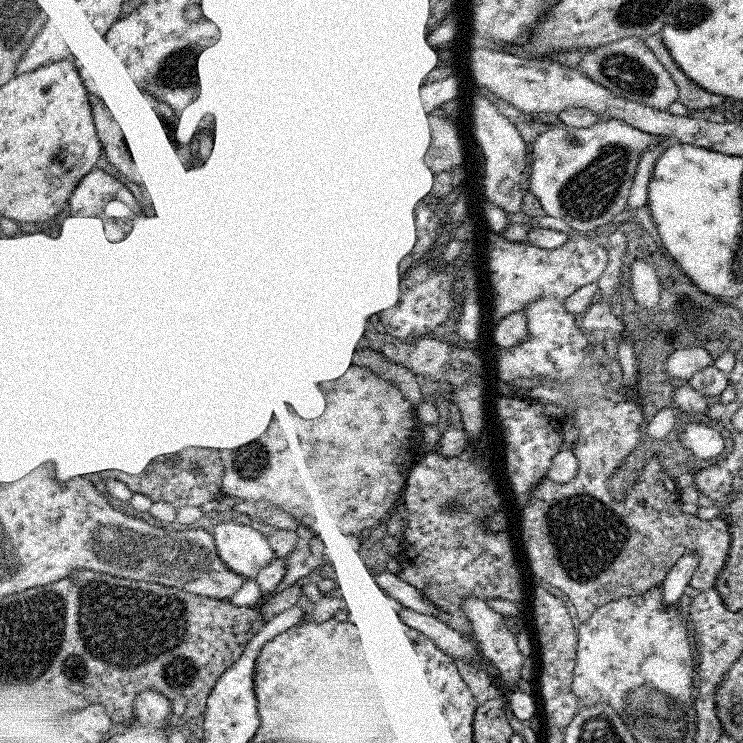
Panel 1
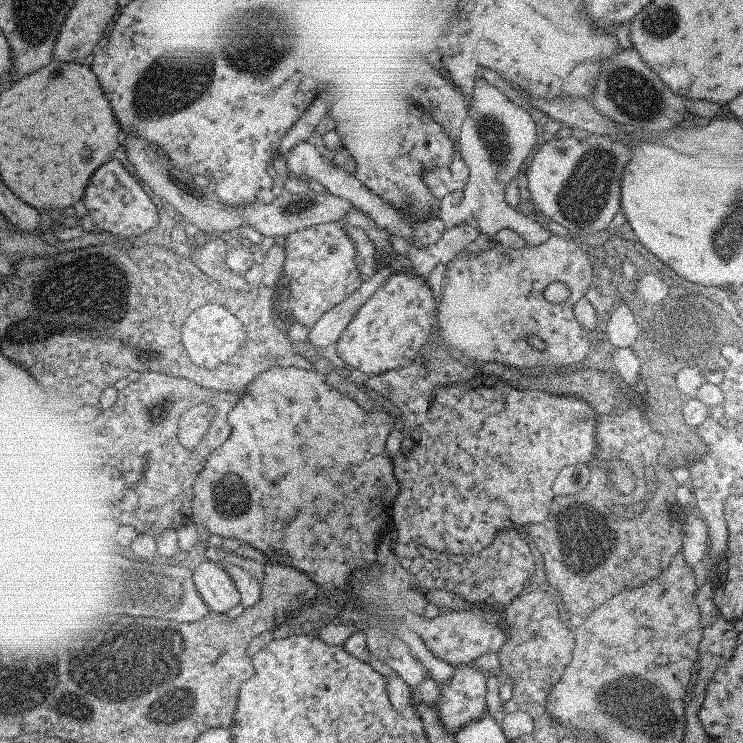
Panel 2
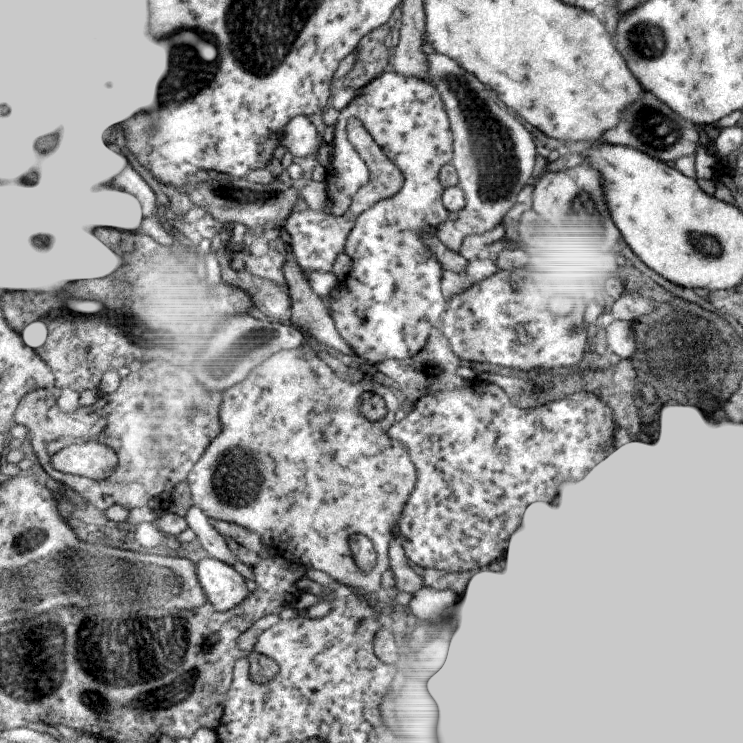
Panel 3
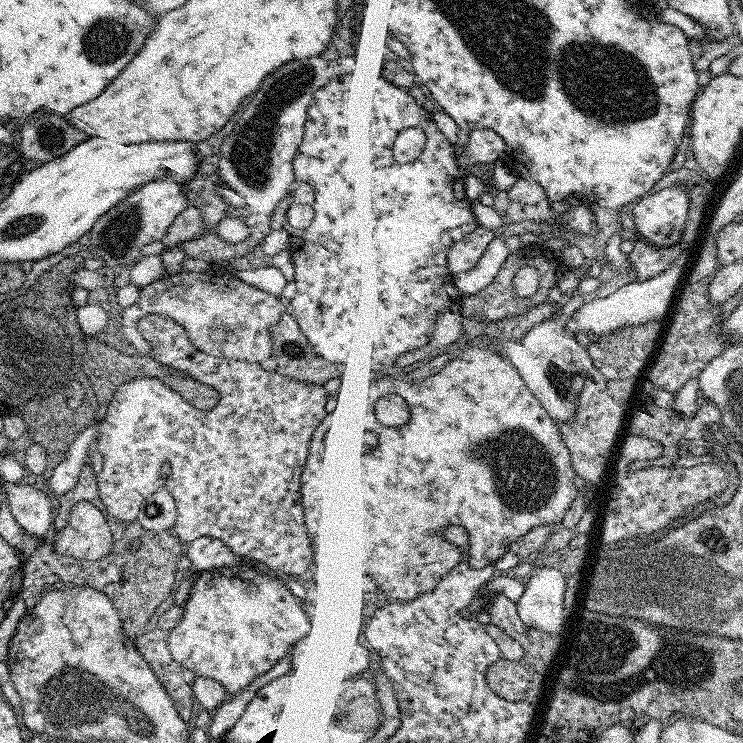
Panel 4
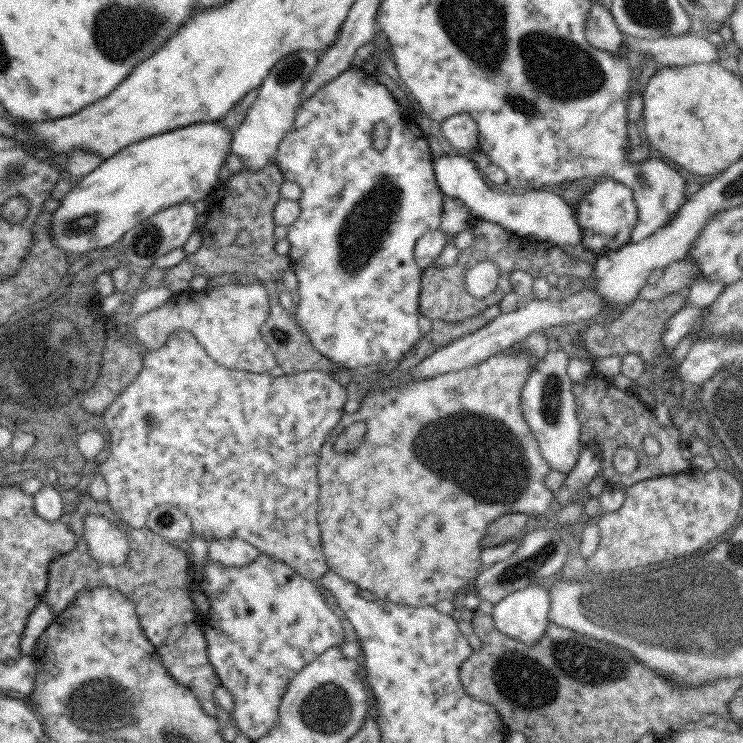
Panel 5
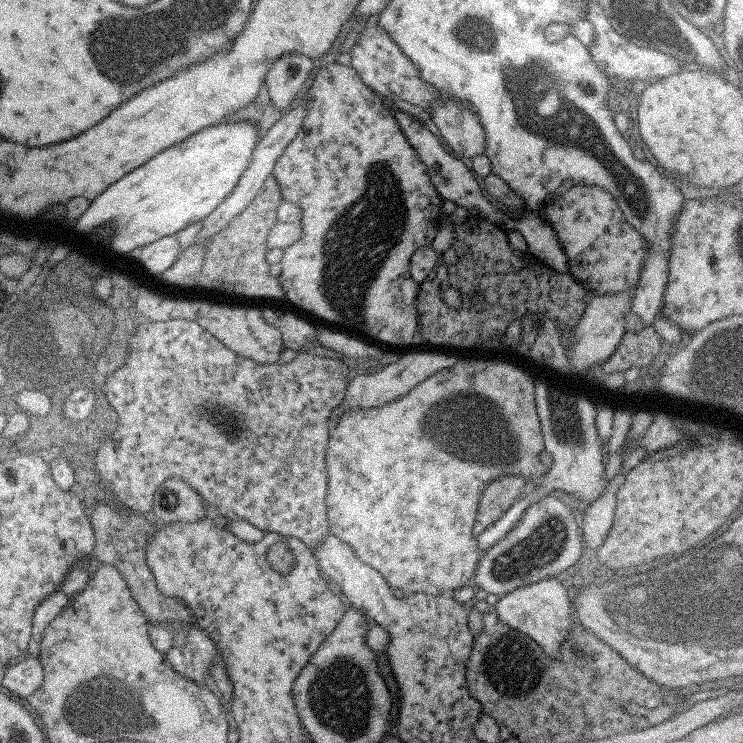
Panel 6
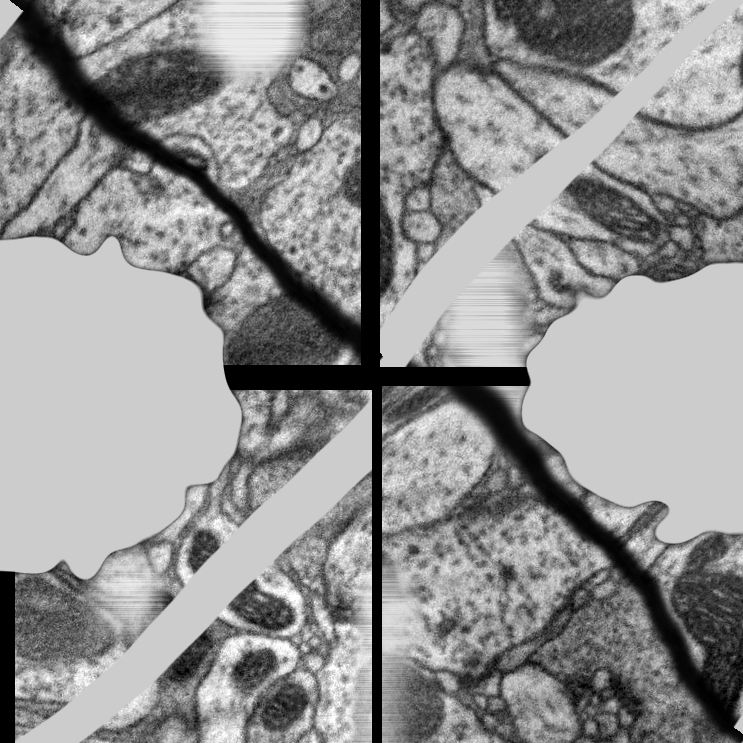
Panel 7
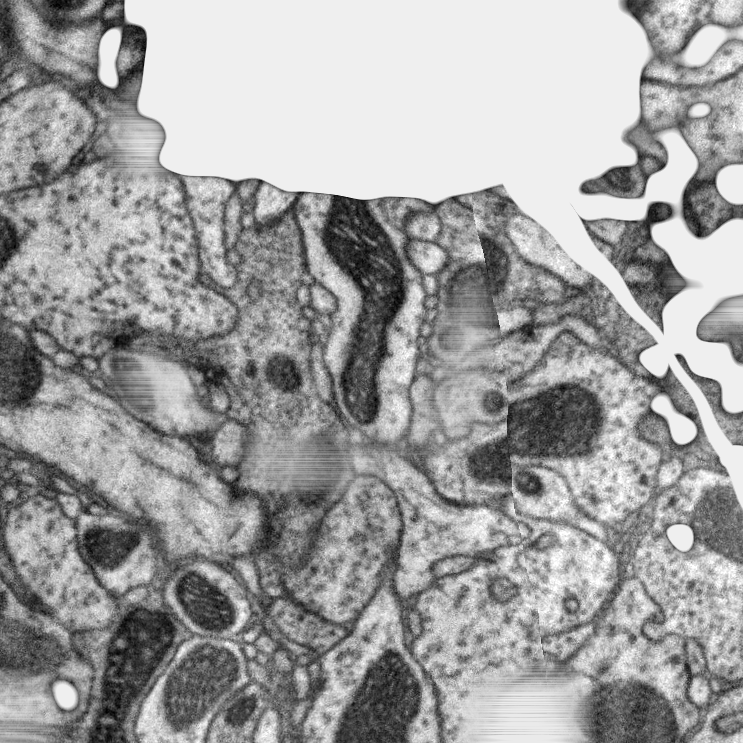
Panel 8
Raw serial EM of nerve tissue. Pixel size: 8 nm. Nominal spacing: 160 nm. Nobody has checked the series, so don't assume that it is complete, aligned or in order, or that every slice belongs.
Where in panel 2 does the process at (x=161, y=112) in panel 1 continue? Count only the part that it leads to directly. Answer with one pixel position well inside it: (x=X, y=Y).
(x=291, y=212)

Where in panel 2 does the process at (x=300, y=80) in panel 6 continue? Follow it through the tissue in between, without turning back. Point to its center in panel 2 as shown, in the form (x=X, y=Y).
(x=496, y=136)

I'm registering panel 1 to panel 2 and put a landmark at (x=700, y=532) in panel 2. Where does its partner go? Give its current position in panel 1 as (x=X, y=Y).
(x=701, y=531)

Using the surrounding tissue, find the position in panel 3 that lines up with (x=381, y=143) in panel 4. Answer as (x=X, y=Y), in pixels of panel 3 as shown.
(x=388, y=133)

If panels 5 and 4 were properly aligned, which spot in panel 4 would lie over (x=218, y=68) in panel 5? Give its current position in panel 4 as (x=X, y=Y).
(x=216, y=72)

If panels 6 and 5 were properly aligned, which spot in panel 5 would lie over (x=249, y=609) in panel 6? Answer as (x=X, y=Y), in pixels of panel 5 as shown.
(x=246, y=619)

